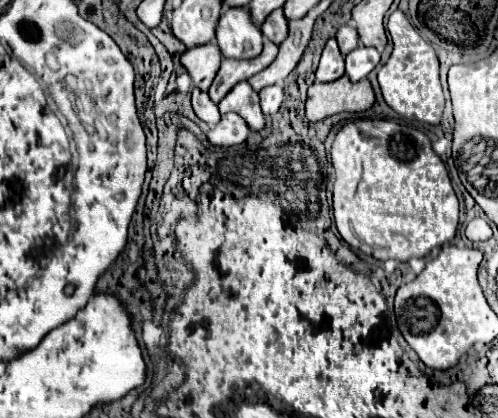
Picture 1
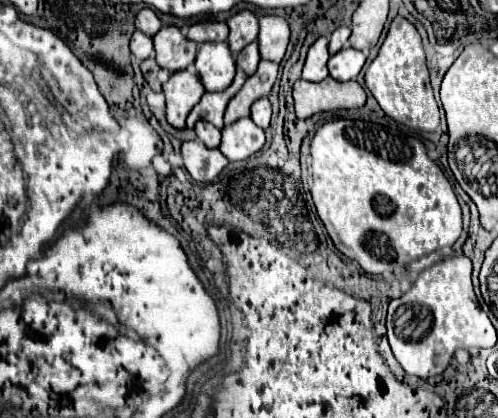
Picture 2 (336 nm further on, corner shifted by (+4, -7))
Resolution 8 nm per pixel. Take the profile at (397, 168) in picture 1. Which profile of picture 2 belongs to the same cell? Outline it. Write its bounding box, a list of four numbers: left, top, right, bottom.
[310,119,462,273]

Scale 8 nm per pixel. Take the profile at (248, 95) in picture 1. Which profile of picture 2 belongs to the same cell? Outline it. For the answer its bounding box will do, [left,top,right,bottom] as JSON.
[220,117,264,161]

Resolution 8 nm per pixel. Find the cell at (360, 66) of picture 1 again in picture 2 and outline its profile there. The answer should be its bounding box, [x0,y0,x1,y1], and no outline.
[328,47,366,81]

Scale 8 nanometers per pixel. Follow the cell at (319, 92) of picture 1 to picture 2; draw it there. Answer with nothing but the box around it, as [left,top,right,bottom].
[294,77,366,119]

